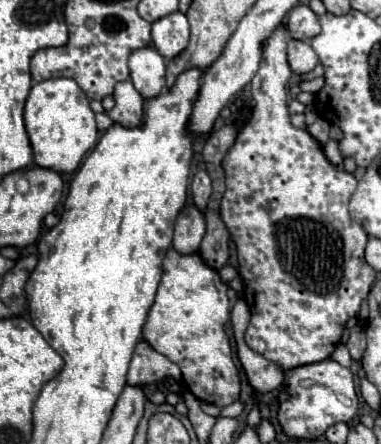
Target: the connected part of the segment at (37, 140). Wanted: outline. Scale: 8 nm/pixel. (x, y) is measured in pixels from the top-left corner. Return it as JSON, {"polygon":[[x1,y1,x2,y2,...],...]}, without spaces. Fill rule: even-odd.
{"polygon":[[65,77,33,85,25,103,25,129,31,139,34,164,57,173,77,171,85,153,97,143,97,123,89,99,77,81]]}

